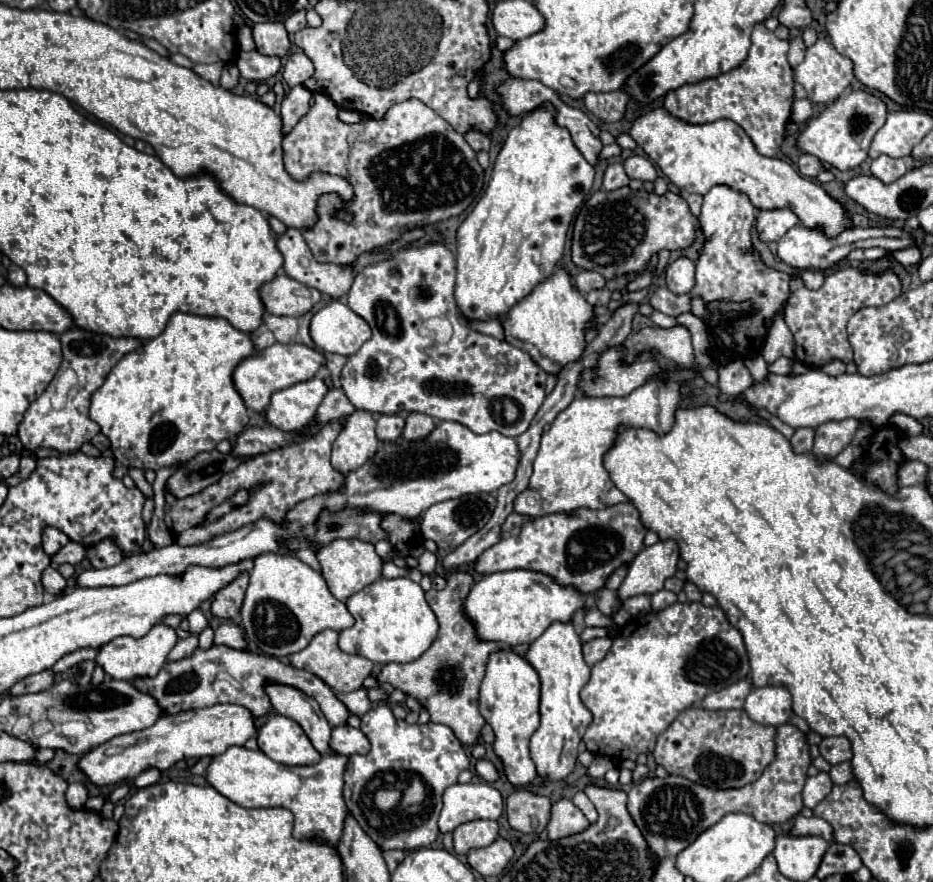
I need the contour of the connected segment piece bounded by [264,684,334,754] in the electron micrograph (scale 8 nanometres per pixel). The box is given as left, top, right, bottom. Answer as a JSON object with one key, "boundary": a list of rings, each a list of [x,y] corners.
{"boundary":[[[266,684],[264,692],[270,698],[270,704],[276,714],[282,714],[286,718],[296,720],[308,738],[312,740],[314,748],[320,754],[334,754],[328,746],[330,742],[330,726],[314,698],[306,696],[302,690],[286,684]]]}

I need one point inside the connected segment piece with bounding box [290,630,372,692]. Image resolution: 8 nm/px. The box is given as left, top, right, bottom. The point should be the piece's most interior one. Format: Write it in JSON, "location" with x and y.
{"location":[343,672]}

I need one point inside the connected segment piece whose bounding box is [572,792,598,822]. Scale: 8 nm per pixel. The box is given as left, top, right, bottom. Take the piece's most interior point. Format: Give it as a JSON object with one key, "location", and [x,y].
{"location":[581,800]}

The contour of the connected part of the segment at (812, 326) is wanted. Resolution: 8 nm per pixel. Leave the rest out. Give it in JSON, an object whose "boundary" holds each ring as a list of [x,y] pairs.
{"boundary":[[[840,268],[826,276],[822,288],[808,290],[800,278],[792,278],[790,298],[784,310],[786,324],[794,334],[794,358],[808,368],[820,368],[832,360],[848,364],[852,360],[846,324],[854,312],[866,306],[882,306],[902,294],[902,282],[894,272],[872,274],[860,268]]]}

